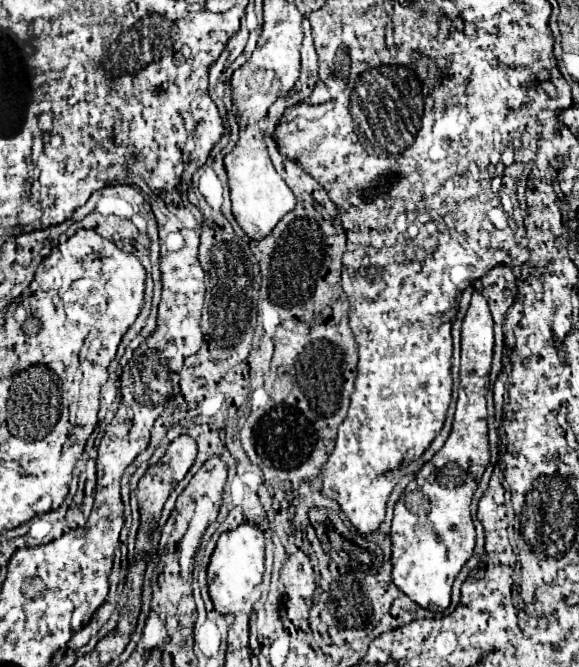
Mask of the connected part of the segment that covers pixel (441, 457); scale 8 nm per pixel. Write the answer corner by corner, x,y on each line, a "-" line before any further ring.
478,292
472,294
470,308
462,322
462,366
458,404
452,432
446,444
422,466
406,486
394,506
392,518
392,582
412,602
430,610
444,612
450,606
450,590
456,574
474,552
474,524
470,514
472,494
490,460
486,430
486,394
492,364
494,332
488,302

